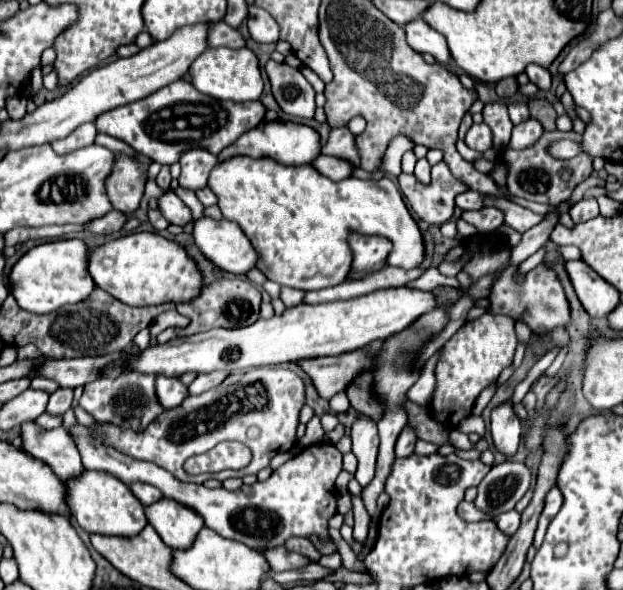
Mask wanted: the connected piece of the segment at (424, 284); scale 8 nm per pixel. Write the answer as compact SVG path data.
M431 267L431 269L427 269L419 279L415 279L413 283L409 283L409 287L421 289L421 291L433 291L433 289L437 289L437 287L461 289L461 283L457 281L457 277L445 277L445 275L439 273L439 269Z

